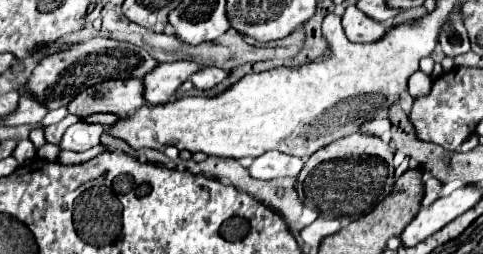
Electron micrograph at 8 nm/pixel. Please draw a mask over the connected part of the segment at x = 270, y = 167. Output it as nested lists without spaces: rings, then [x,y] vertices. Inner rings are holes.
[[[265,152],[259,158],[255,158],[247,170],[253,178],[271,180],[279,176],[299,176],[301,168],[303,160],[299,160],[297,156],[287,156],[281,152]]]

